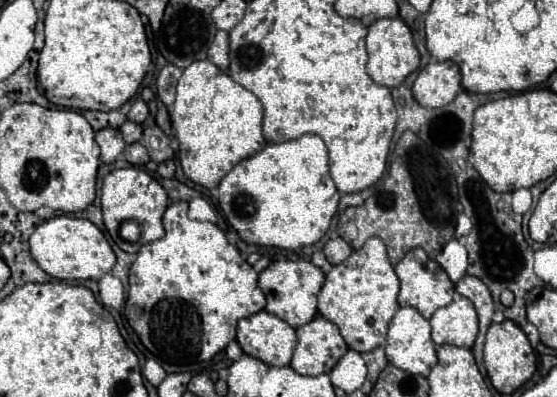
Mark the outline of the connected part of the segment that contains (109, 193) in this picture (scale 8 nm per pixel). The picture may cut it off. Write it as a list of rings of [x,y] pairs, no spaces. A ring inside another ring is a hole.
[[[130,166],[123,169],[115,169],[109,172],[103,180],[103,188],[101,188],[101,210],[105,228],[109,232],[109,236],[113,238],[113,242],[129,252],[135,254],[143,244],[149,244],[153,240],[159,240],[163,236],[163,212],[167,208],[167,192],[161,188],[161,184],[153,178],[153,176],[144,168],[138,166]],[[125,220],[133,220],[141,226],[141,238],[139,242],[131,244],[125,242],[119,236],[119,224]]]

